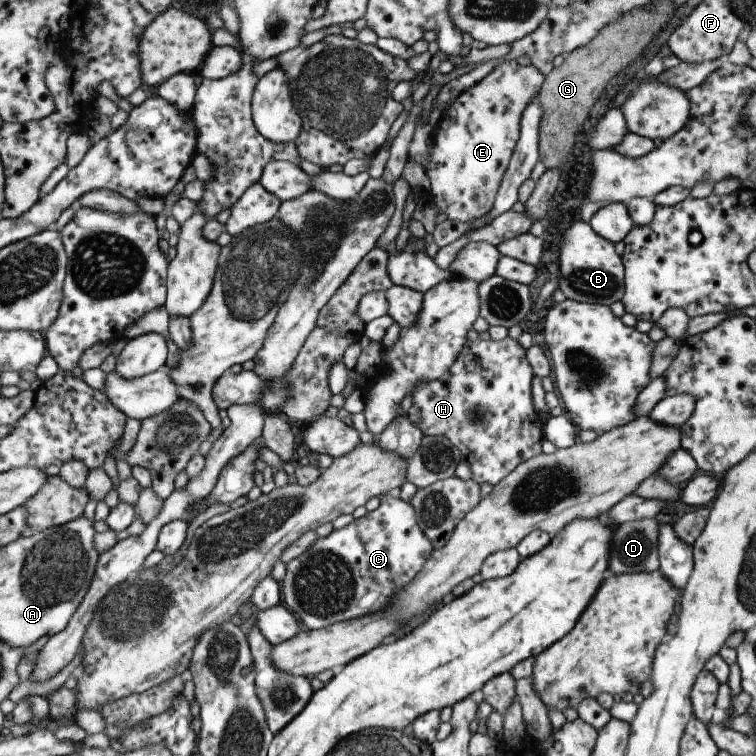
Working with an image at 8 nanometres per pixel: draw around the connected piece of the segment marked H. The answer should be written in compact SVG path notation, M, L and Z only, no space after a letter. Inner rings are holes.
M467 339L441 377L421 381L412 390L411 406L405 416L421 429L424 436L441 435L450 440L459 449L462 460L469 464L473 482L479 486L483 483L493 486L519 463L541 453L544 420L531 404L530 382L533 377L532 368L526 359L526 350L516 339Z

